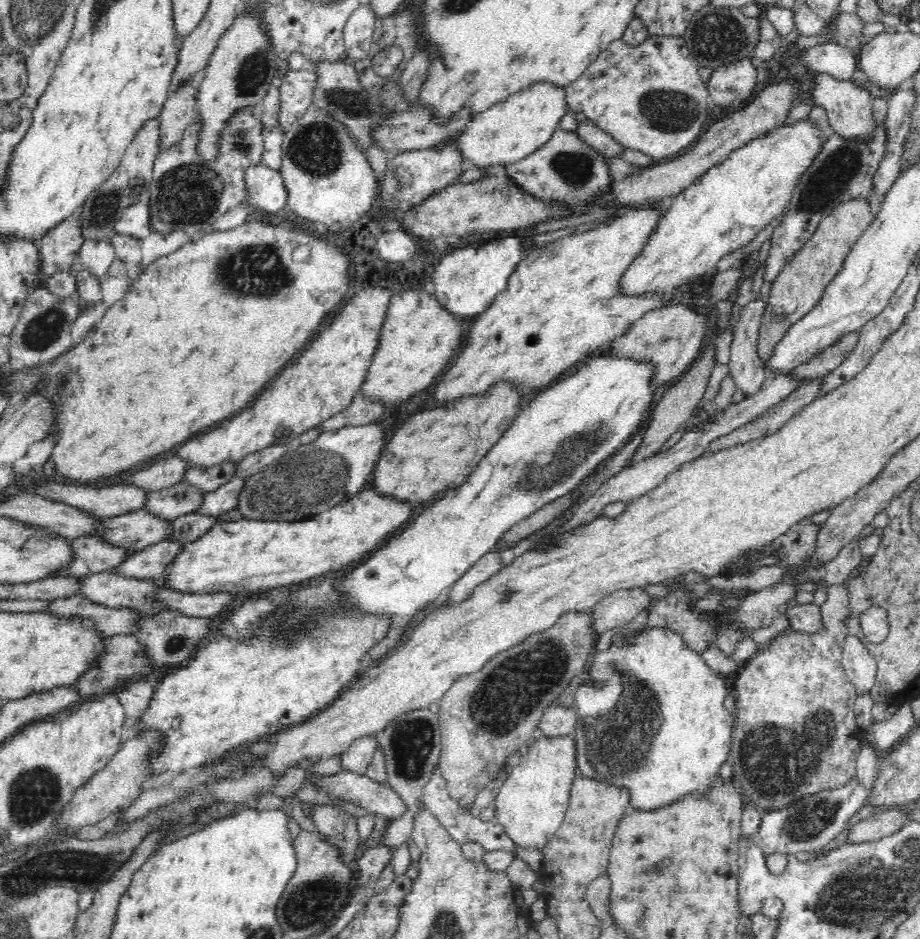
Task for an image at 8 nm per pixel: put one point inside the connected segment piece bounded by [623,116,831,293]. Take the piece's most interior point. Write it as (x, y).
(728, 206)

